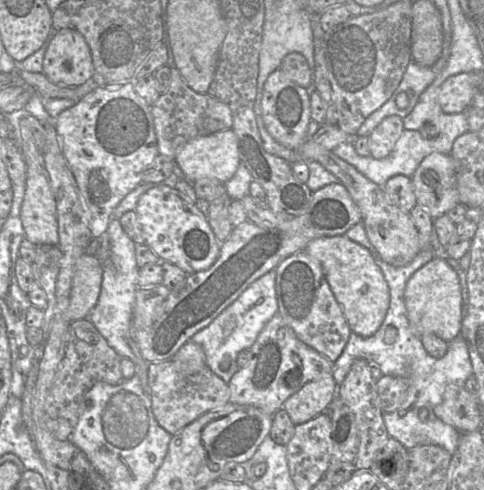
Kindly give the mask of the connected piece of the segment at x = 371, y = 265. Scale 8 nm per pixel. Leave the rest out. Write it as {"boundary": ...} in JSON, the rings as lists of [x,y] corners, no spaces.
{"boundary":[[[345,235],[316,238],[303,251],[320,262],[351,331],[362,337],[374,335],[388,311],[390,292],[382,270],[369,251]]]}

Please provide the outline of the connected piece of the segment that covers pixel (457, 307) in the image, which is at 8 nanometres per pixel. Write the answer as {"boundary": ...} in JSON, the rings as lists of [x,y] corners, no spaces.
{"boundary":[[[434,258],[418,269],[407,281],[404,303],[409,322],[418,335],[431,333],[449,342],[460,334],[463,317],[462,288],[458,273],[447,260]]]}

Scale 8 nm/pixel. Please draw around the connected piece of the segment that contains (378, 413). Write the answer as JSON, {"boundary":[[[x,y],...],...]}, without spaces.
{"boundary":[[[357,359],[343,383],[336,388],[336,397],[339,397],[354,412],[358,423],[359,446],[353,461],[356,471],[369,470],[376,453],[390,438],[383,420],[384,412],[380,406],[376,381],[372,377],[368,361]]]}

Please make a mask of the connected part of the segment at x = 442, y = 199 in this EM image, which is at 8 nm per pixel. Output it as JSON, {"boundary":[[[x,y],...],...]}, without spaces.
{"boundary":[[[434,152],[426,156],[411,177],[417,204],[425,208],[435,219],[460,203],[456,184],[454,162],[450,155]]]}

